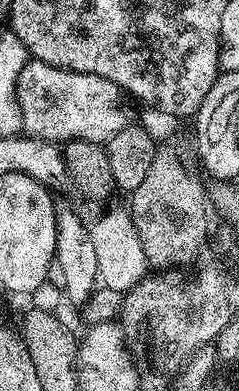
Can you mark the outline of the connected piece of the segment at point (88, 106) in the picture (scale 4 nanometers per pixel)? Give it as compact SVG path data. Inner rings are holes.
M37 60L27 61L26 67L18 77L18 103L22 117L22 129L31 138L43 138L45 142L65 144L73 138L108 143L120 128L128 125L126 106L122 103L124 91L112 80L104 80L100 76L92 76L84 72L61 70L58 66L49 66Z

